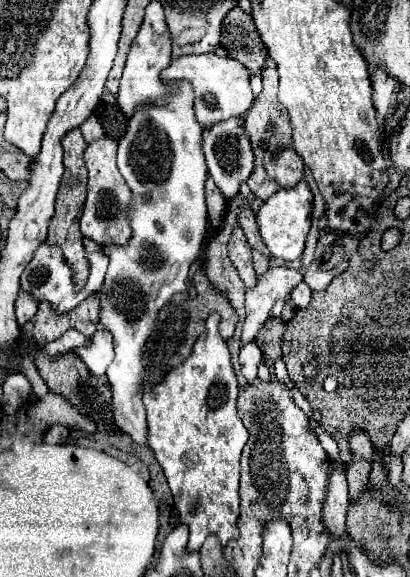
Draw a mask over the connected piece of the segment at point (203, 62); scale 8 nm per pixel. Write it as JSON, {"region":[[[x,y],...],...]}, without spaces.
{"region":[[[197,54],[183,56],[171,62],[169,68],[161,72],[161,80],[187,80],[195,90],[195,116],[203,128],[213,128],[219,122],[229,118],[245,118],[253,108],[255,96],[249,86],[249,70],[233,60],[217,54]]]}

